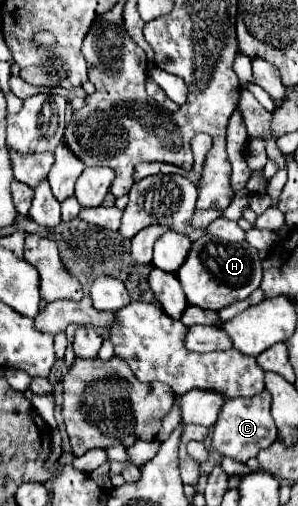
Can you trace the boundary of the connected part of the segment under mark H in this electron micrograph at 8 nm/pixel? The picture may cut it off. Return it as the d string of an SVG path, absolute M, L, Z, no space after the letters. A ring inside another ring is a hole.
M203 235L201 239L193 241L187 261L177 271L177 277L183 285L189 305L219 311L221 307L247 299L259 287L263 269L261 269L259 251L255 247L251 247L249 243L245 243L245 241L243 243L225 243L217 237Z

